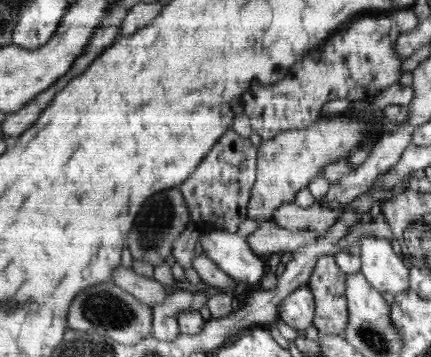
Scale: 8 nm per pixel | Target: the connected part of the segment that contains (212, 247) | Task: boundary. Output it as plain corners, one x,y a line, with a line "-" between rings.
204,232
200,235
201,250
226,274
238,282
259,284
268,272
268,263
249,247
247,241
236,233

